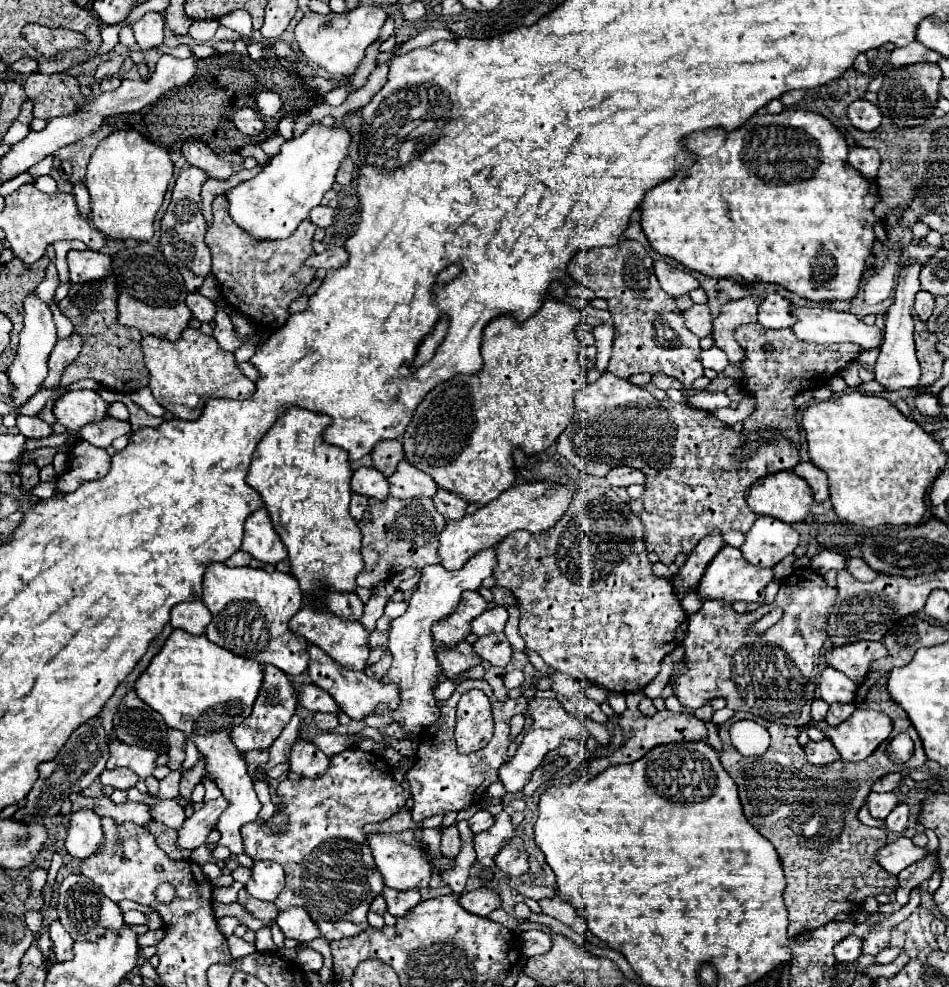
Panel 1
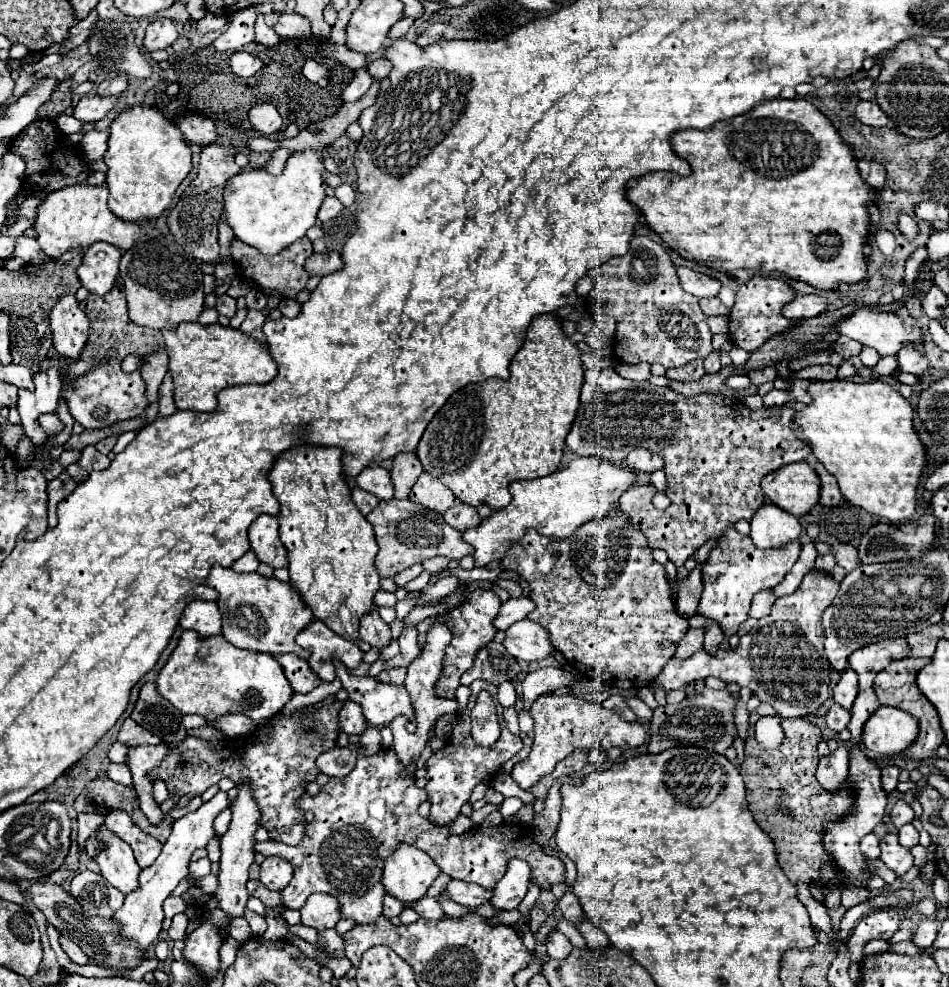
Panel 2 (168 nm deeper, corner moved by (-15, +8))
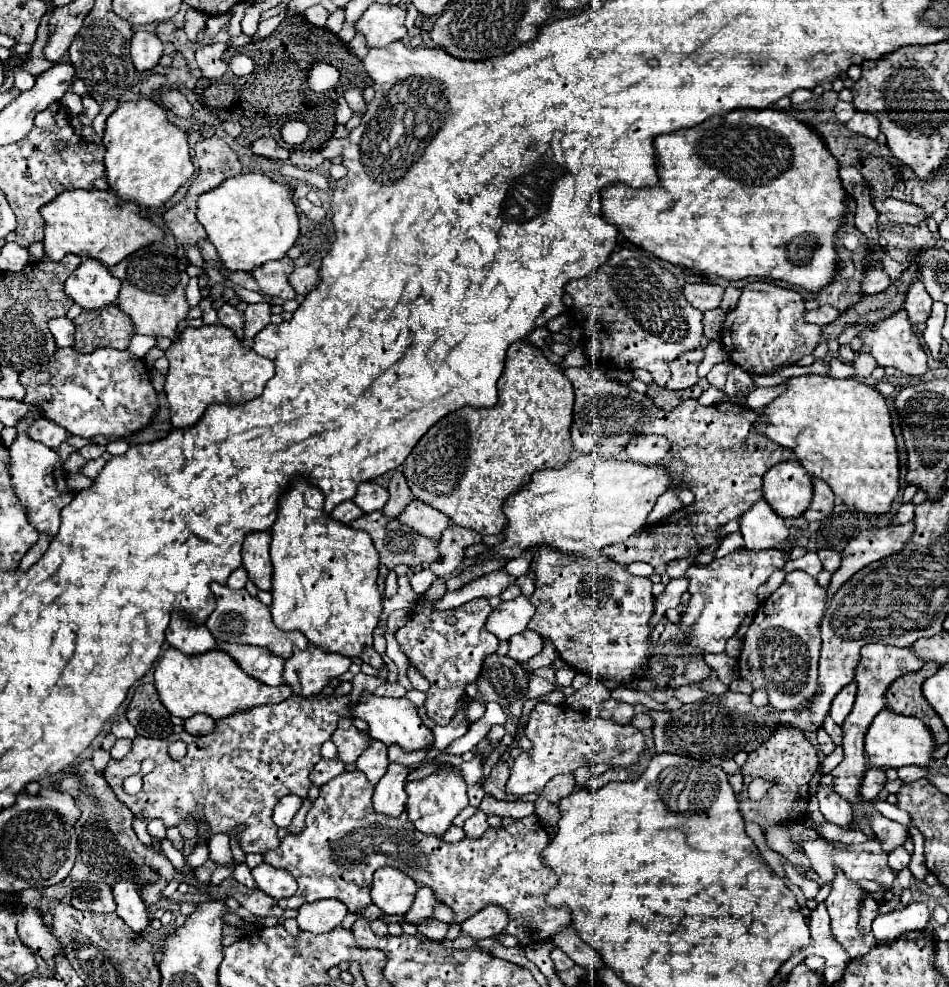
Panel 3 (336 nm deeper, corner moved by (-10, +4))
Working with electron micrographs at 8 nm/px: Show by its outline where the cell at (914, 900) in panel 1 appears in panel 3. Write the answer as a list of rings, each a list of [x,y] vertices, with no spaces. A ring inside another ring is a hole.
[[[868,894],[860,906],[860,924],[858,924],[860,932],[870,932],[870,924],[876,916],[878,916],[878,902]]]

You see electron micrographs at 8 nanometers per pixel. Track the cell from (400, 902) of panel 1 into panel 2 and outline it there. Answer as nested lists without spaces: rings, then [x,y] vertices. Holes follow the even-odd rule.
[[[423,896],[423,898],[419,898],[419,900],[413,904],[413,910],[415,910],[421,918],[427,918],[427,920],[439,920],[439,918],[443,918],[443,910],[441,910],[437,898]]]

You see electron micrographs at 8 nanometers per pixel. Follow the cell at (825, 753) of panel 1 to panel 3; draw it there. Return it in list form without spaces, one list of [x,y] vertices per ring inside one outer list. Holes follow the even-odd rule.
[[[830,774],[820,778],[820,790],[818,790],[816,798],[820,802],[820,812],[828,822],[832,822],[840,828],[846,828],[846,830],[856,828],[850,802],[846,802],[844,798],[840,798],[838,794],[832,792],[832,776]]]

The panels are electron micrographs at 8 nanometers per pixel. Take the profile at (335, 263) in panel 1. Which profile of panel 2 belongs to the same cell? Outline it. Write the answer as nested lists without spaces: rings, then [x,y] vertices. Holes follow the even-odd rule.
[[[331,250],[331,252],[323,252],[323,254],[313,254],[313,256],[309,256],[307,262],[305,262],[305,266],[307,266],[307,272],[325,276],[325,274],[337,272],[337,270],[343,268],[345,264],[343,264],[341,252]]]

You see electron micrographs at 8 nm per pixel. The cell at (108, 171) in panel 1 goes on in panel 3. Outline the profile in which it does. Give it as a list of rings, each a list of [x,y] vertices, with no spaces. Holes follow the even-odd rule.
[[[150,98],[122,102],[108,116],[102,144],[106,146],[106,178],[124,202],[158,208],[192,176],[194,164],[188,154],[188,134],[172,124],[166,110]]]

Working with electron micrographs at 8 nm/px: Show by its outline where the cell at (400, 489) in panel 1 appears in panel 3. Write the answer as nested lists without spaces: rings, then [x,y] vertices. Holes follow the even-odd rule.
[[[412,500],[406,510],[398,516],[402,524],[406,524],[412,532],[422,534],[430,540],[440,540],[442,532],[450,526],[450,520],[444,514],[438,514],[432,506],[424,506],[424,502]]]

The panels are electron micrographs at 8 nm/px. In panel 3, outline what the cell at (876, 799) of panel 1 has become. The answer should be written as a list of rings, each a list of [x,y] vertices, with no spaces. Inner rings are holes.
[[[866,812],[866,820],[868,820],[870,828],[874,830],[876,840],[880,840],[882,850],[886,854],[894,852],[898,846],[902,846],[906,842],[906,826],[892,822],[878,812]]]

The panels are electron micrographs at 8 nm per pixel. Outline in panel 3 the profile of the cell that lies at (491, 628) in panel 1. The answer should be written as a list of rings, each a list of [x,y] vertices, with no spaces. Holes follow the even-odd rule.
[[[516,596],[514,600],[500,602],[488,616],[486,628],[500,640],[508,640],[514,634],[522,634],[526,624],[534,616],[534,606],[526,596]]]

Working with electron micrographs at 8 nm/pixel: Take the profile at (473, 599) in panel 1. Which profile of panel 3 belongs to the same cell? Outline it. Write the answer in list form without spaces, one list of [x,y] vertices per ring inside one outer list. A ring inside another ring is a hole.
[[[438,577],[425,595],[418,598],[406,626],[394,634],[400,650],[408,656],[410,664],[414,664],[418,672],[430,682],[424,706],[428,718],[440,726],[446,726],[454,718],[458,712],[458,702],[466,694],[466,686],[478,680],[482,662],[494,654],[500,644],[500,640],[484,628],[486,618],[492,612],[492,606],[486,598],[476,598],[454,610],[440,612],[434,608],[434,600],[438,600],[437,595],[445,593],[445,580]]]

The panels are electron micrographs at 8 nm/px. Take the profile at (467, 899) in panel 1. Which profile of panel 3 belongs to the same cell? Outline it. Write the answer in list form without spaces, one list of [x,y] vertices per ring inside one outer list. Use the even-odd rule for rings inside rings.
[[[420,886],[416,890],[416,898],[414,904],[410,906],[410,910],[404,914],[402,922],[412,922],[412,924],[420,924],[424,920],[428,920],[432,916],[434,906],[438,904],[438,900],[434,898],[432,890],[426,890],[426,886]]]

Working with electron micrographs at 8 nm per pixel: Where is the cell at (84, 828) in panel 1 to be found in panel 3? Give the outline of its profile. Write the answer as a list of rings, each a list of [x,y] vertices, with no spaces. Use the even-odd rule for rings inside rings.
[[[120,880],[116,886],[114,886],[114,900],[116,900],[116,914],[134,930],[134,932],[144,932],[146,926],[150,924],[150,918],[148,918],[148,912],[146,912],[146,906],[136,890],[134,884],[126,882],[126,880]]]

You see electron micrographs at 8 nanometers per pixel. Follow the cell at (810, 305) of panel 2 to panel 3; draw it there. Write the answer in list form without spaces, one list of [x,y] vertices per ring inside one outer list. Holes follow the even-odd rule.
[[[820,306],[818,310],[810,310],[806,312],[806,322],[810,324],[818,324],[818,326],[826,326],[830,322],[834,322],[840,316],[840,310],[836,310],[834,306]]]

